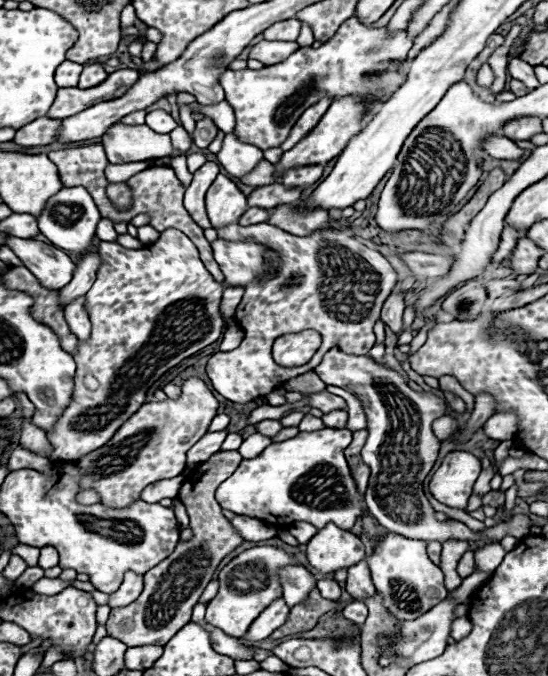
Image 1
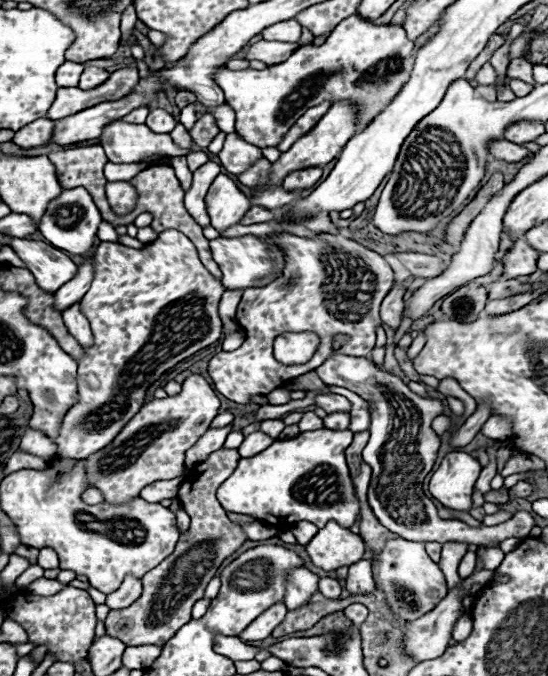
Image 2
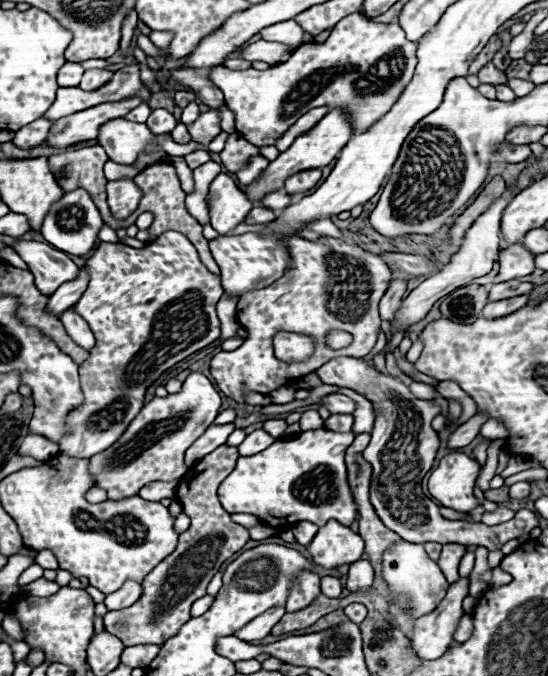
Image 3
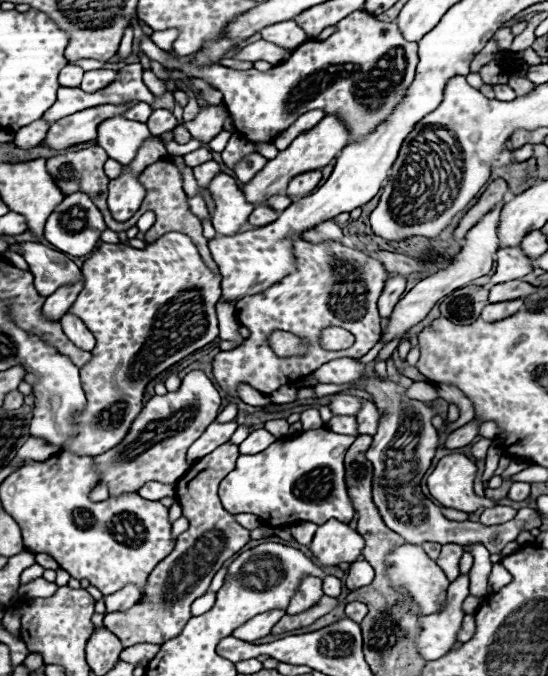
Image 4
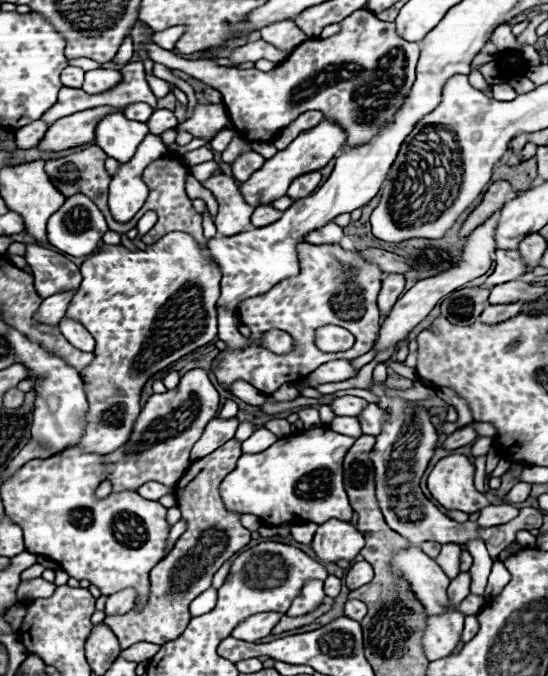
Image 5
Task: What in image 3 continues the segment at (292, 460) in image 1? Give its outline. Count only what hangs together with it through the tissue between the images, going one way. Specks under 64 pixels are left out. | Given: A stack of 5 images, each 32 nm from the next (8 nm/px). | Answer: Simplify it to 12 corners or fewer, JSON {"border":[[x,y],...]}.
{"border":[[326,428],[238,458],[226,512],[350,526],[344,452]]}

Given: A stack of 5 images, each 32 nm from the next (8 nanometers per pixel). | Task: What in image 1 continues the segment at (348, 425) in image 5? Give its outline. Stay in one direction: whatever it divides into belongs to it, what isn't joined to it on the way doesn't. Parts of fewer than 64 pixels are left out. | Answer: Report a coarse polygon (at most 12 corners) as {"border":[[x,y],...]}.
{"border":[[332,410],[322,416],[328,428],[344,428],[348,410]]}

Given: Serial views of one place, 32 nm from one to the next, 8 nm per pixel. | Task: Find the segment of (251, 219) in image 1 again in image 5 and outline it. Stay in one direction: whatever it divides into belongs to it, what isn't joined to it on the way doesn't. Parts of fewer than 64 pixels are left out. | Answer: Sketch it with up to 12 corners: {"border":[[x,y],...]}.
{"border":[[256,206],[252,226],[268,226],[276,222],[282,212],[272,206]]}

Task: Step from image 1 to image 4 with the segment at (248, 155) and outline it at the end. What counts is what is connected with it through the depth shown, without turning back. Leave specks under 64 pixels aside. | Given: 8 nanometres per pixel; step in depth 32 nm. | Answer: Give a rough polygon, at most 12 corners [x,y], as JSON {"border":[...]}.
{"border":[[238,132],[230,136],[222,162],[234,170],[242,158],[254,154],[254,144]]}

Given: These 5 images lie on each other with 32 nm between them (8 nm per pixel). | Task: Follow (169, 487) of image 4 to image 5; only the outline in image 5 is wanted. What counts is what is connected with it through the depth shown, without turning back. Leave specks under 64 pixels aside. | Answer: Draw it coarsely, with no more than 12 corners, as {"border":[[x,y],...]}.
{"border":[[146,482],[138,494],[146,500],[160,500],[170,492],[160,482]]}

